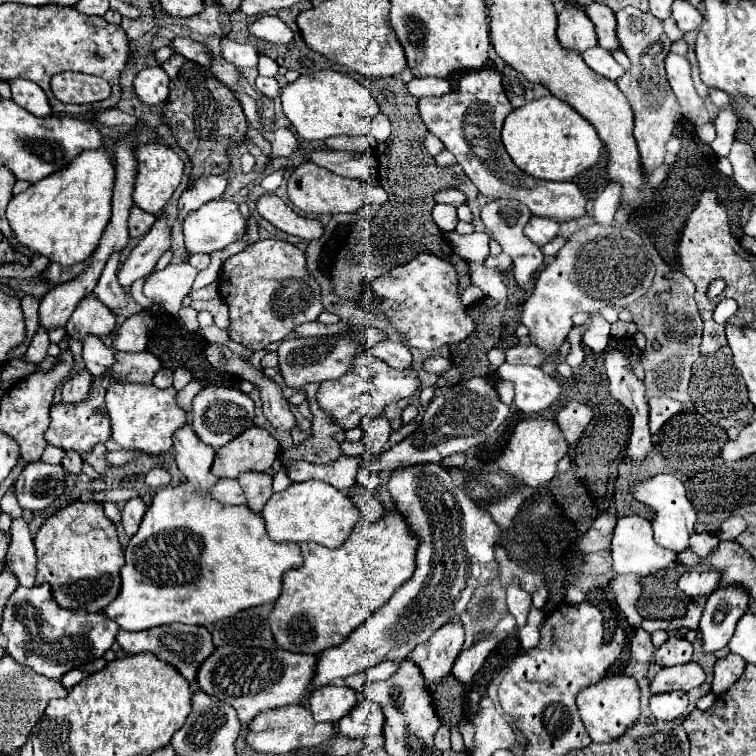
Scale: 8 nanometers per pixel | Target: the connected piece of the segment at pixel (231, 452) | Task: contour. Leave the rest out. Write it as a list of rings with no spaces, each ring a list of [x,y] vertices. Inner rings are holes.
[[[251,426],[239,438],[217,450],[213,474],[217,478],[237,478],[241,472],[265,472],[279,456],[279,442],[261,426]]]

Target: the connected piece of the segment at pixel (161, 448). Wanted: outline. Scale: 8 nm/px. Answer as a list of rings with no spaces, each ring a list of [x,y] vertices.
[[[113,382],[107,388],[107,412],[111,418],[111,430],[115,442],[125,450],[139,450],[147,454],[161,454],[173,446],[173,434],[187,424],[187,412],[175,400],[177,390],[169,386],[161,390],[153,384]]]

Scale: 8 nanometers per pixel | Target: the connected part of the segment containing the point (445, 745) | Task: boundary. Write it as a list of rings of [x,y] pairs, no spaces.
[[[441,726],[435,734],[435,746],[439,750],[449,750],[451,748],[451,742],[449,742],[449,734],[451,734],[451,728],[449,726]]]

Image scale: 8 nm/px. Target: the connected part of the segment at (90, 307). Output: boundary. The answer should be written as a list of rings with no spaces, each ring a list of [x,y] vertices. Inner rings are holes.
[[[87,296],[77,304],[75,312],[67,320],[65,330],[69,338],[83,342],[83,338],[87,336],[97,336],[97,338],[109,336],[115,330],[115,324],[117,324],[115,314],[97,298]]]

